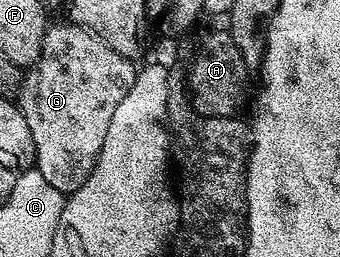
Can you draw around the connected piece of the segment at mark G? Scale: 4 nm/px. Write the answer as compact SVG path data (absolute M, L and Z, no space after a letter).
M49 24L44 32L40 58L27 66L18 90L18 104L34 139L34 168L59 193L71 195L90 179L114 107L126 99L126 91L134 87L137 66L129 58L118 55L98 35L81 25Z

